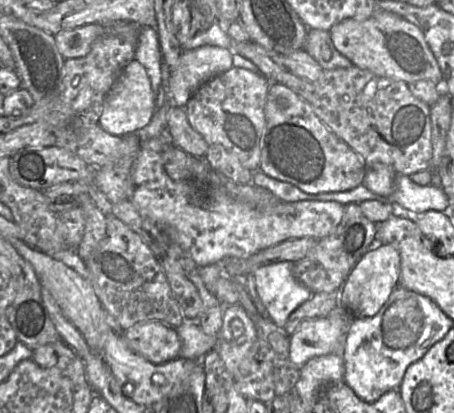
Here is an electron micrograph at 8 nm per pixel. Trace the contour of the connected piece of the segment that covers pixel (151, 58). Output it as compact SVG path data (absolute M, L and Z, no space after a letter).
M142 27L134 59L146 69L155 101L161 83L161 51L156 29Z

